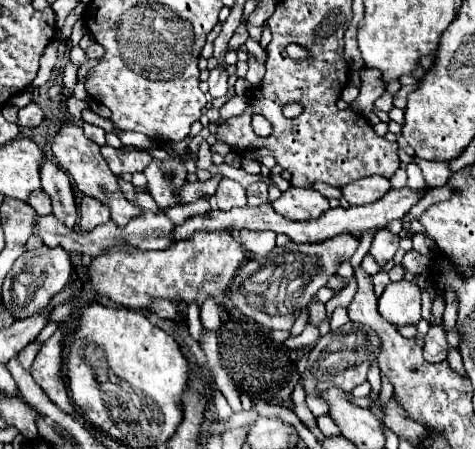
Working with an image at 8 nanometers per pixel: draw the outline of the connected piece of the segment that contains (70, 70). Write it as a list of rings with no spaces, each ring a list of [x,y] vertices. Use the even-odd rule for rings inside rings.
[[[69,61],[63,69],[64,89],[62,90],[62,93],[68,98],[74,96],[74,88],[77,83],[77,70],[79,67],[79,65]]]

